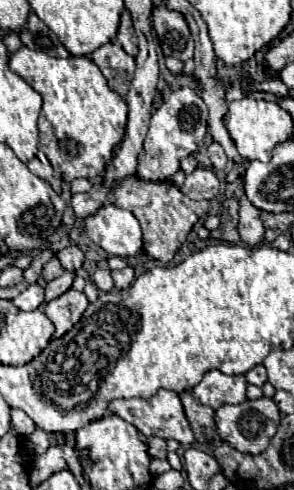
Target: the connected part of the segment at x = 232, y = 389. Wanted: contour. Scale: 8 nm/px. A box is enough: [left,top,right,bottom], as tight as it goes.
[192,370,246,408]

